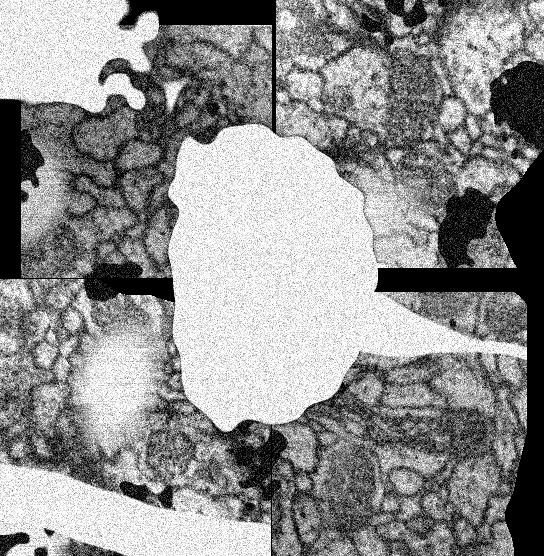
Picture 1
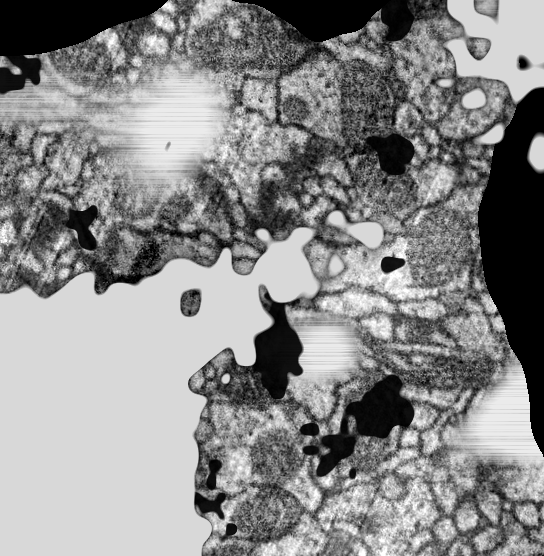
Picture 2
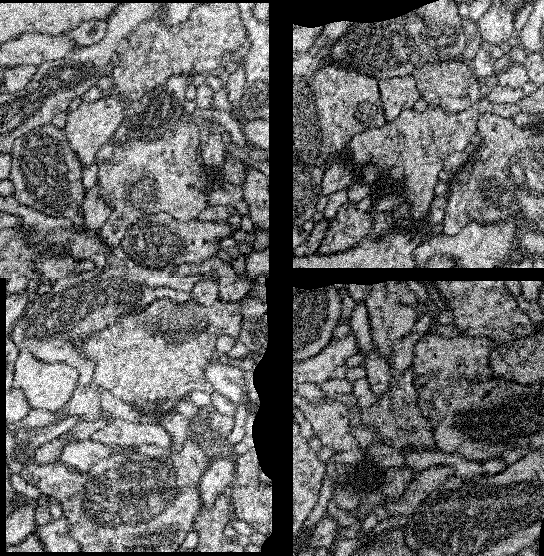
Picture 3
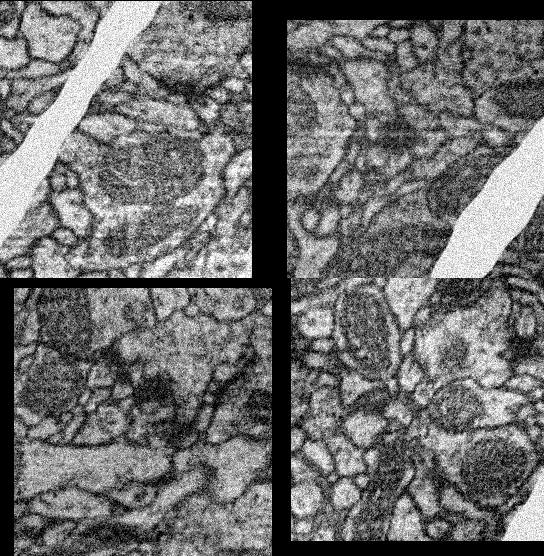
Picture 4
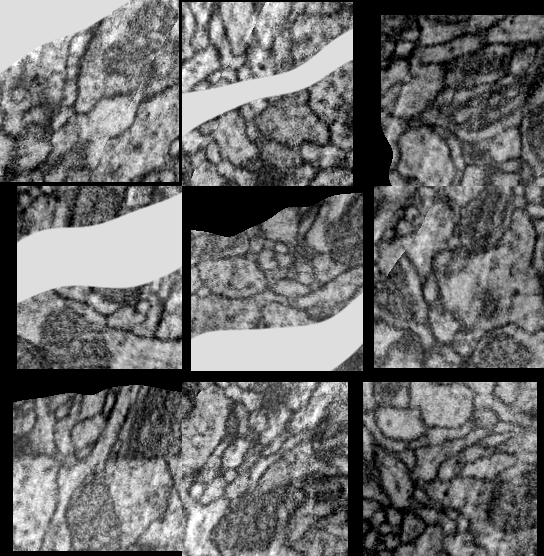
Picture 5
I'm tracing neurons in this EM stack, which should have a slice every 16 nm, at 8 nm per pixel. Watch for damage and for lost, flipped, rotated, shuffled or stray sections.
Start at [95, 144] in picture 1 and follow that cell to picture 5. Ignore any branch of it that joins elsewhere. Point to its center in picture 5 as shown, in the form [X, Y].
[444, 405]

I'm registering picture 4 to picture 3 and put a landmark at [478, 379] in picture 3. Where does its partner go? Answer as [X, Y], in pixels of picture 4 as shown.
[529, 58]

